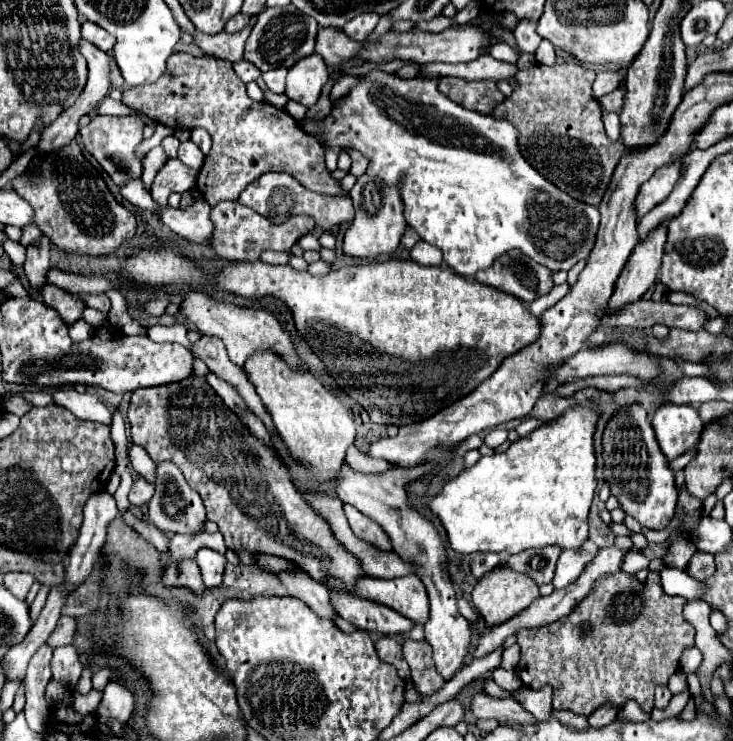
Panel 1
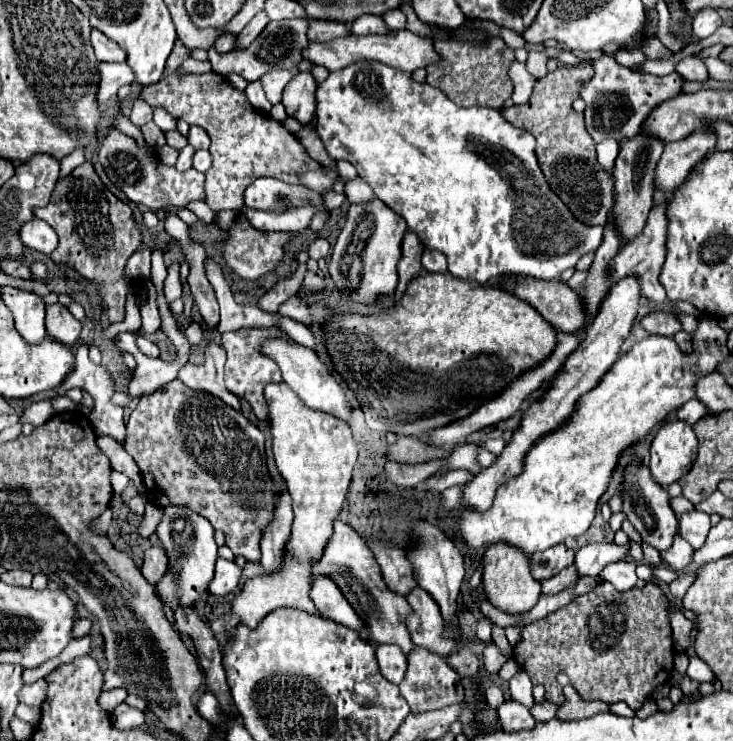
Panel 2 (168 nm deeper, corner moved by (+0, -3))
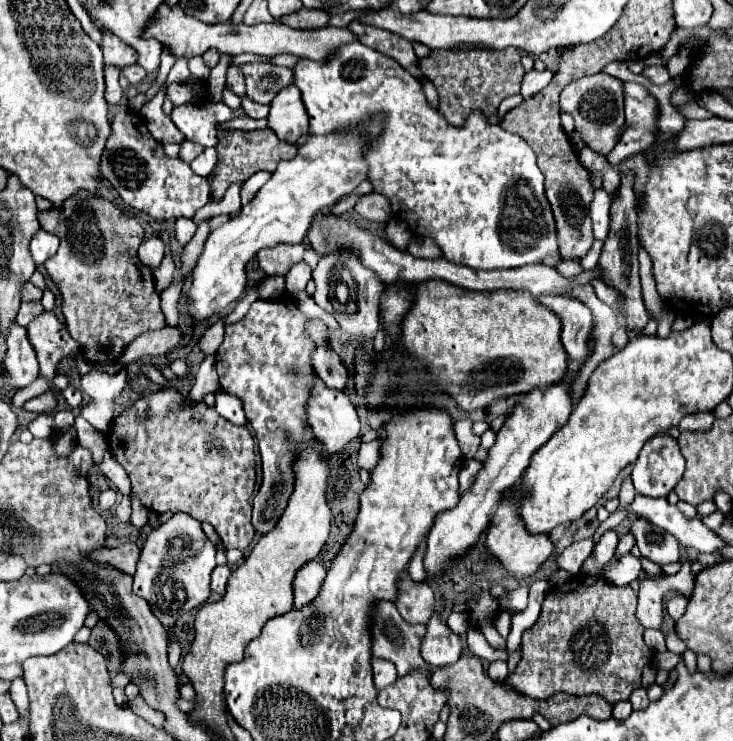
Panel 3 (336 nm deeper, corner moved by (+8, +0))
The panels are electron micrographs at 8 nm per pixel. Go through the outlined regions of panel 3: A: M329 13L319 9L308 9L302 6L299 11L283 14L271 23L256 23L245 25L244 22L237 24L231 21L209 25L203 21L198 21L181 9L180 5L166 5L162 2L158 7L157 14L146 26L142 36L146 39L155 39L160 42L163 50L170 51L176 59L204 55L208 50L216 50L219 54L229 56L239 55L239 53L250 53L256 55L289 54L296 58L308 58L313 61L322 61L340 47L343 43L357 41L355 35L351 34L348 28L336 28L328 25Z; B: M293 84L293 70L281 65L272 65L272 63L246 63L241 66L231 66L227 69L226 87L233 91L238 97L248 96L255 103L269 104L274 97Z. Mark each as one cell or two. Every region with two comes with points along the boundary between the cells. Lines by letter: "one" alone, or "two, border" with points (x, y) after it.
A: two, border (277, 19), (294, 28), (318, 28), (327, 25)
B: two, border (241, 66), (239, 70), (244, 80), (246, 95)

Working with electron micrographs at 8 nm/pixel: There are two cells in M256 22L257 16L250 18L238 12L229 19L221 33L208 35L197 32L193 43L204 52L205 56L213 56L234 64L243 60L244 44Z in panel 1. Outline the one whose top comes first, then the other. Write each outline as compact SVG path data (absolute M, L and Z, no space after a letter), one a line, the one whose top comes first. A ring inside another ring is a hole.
M238 12L237 15L234 15L229 19L223 30L226 31L226 33L230 34L237 33L238 31L241 31L243 27L246 27L249 21L249 16L244 15L244 13Z
M253 16L246 27L232 34L226 33L224 30L214 35L197 32L193 43L204 52L205 56L213 56L213 58L223 59L234 64L243 60L244 44L256 22L257 16Z

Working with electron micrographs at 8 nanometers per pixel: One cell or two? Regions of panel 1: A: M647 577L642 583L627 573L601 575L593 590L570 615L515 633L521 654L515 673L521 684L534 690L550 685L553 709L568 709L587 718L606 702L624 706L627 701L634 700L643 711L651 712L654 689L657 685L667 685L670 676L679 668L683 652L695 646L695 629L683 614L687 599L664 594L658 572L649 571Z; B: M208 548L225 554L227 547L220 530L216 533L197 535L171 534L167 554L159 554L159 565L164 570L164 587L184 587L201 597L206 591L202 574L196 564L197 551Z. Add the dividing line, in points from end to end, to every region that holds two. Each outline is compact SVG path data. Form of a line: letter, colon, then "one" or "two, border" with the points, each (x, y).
A: one
B: two, border (194, 559), (185, 558), (176, 564), (171, 563), (164, 570)

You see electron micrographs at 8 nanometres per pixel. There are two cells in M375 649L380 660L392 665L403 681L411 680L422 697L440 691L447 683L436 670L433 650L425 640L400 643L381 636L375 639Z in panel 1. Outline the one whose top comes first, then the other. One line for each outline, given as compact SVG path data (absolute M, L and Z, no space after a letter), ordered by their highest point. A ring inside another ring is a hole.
M389 636L376 637L375 649L380 660L392 665L403 681L411 680L410 669L404 660L403 647L400 642Z
M407 639L401 643L403 656L408 663L411 681L421 696L432 695L440 691L447 679L438 673L433 659L431 645L424 641Z

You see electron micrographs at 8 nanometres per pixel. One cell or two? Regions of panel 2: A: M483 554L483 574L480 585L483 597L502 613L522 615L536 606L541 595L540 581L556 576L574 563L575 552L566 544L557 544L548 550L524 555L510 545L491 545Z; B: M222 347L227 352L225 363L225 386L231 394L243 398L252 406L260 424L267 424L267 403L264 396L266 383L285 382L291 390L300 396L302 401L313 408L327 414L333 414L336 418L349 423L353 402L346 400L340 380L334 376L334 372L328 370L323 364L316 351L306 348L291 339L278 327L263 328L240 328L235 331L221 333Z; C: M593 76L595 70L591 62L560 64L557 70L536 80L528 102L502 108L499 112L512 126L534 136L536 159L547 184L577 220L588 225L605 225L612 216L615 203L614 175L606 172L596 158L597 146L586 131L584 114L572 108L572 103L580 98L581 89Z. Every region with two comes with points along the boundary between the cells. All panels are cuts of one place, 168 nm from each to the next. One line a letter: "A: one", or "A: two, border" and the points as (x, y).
A: two, border (529, 555), (528, 565), (531, 575), (539, 581)
B: two, border (289, 338), (280, 336), (267, 337), (257, 348), (277, 365), (283, 380)
C: one

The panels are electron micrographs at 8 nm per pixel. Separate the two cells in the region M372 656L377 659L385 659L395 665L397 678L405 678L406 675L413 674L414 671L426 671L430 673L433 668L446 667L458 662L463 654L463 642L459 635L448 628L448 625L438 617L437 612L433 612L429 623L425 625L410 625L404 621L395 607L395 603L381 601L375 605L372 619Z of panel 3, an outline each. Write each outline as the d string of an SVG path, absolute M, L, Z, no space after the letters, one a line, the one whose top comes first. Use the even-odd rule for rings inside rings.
M381 601L375 605L372 619L372 656L377 659L385 659L395 665L397 678L405 678L414 671L432 670L430 664L426 663L421 655L421 644L426 635L425 625L410 625L404 621L395 607L395 603Z
M433 612L427 627L426 635L421 644L421 655L431 668L446 667L458 662L461 654L463 654L463 642L459 635L448 628L448 625L438 617L437 612Z

